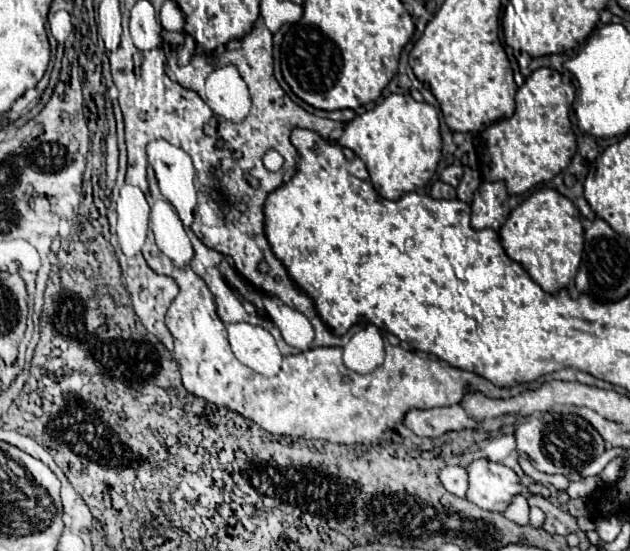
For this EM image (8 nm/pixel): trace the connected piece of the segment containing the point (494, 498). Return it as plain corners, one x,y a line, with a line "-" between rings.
485,458
475,460
471,466
467,466
467,472
467,498
483,510
503,512
507,504
511,504
513,496
523,490
519,476
511,468

